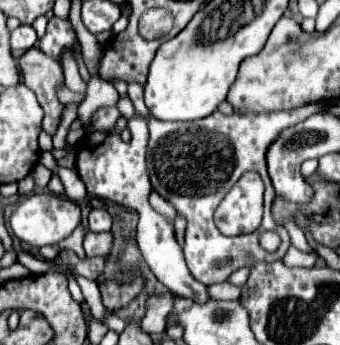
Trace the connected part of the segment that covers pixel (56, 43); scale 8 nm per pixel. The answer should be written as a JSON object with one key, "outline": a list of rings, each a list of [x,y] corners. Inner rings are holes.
{"outline":[[[52,17],[48,21],[44,37],[40,39],[40,49],[44,53],[48,53],[50,57],[60,59],[62,47],[72,47],[74,41],[76,41],[76,33],[74,33],[70,21],[62,21],[58,17]]]}

